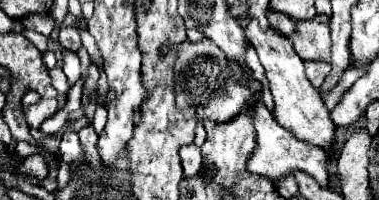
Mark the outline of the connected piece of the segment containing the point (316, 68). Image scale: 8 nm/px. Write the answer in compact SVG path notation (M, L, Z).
M304 61L304 67L306 67L306 77L310 79L310 83L314 87L320 87L324 77L330 73L330 63L322 63L322 61Z

